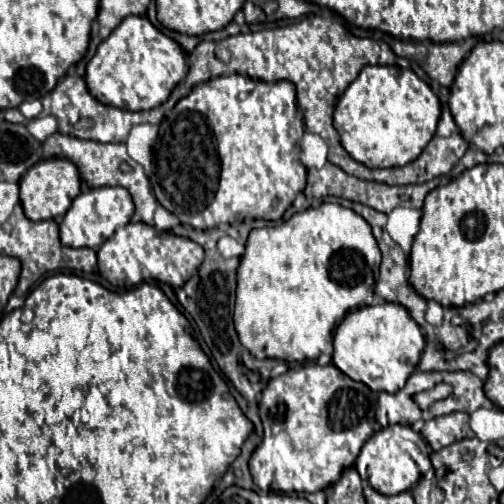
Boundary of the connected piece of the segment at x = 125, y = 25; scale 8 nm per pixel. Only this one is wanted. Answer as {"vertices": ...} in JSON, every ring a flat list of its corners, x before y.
{"vertices":[[126,17,108,39,98,45,96,55,86,67,86,85,94,99,126,111,160,107,174,87,186,77,188,63,182,47,160,33,146,17]]}

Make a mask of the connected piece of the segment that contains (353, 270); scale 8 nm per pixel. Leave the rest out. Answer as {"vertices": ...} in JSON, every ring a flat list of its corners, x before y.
{"vertices":[[322,203,316,209,294,213,282,225,252,229,238,267,234,325,240,343,258,359,274,357,288,363,316,361,320,353,332,353,332,333,344,315,356,307,372,305,378,265,380,249,372,229,342,205]]}

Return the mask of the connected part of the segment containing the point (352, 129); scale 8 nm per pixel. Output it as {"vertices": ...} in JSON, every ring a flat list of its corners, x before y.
{"vertices":[[368,65,342,93,334,127,352,159,372,169,404,167,414,161,436,133,440,119,436,93,412,71,396,65]]}

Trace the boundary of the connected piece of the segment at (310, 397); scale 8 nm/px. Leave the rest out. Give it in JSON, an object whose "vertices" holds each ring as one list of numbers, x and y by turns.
{"vertices":[[306,365,300,369,288,369,284,375,270,379,260,399,264,439,250,457,250,473,254,483,264,493,312,493,336,483,342,471,354,465,360,447,374,433,374,407,376,393,370,391,364,383,352,381,336,365]]}

